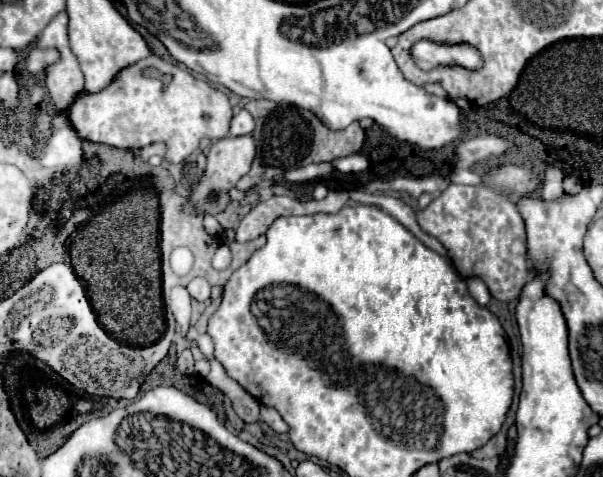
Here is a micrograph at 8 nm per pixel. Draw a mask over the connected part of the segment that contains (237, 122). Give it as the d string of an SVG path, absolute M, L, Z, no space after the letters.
M240 111L232 117L230 121L230 135L232 137L240 137L240 135L250 135L254 129L254 119L252 115L248 115L248 111Z

